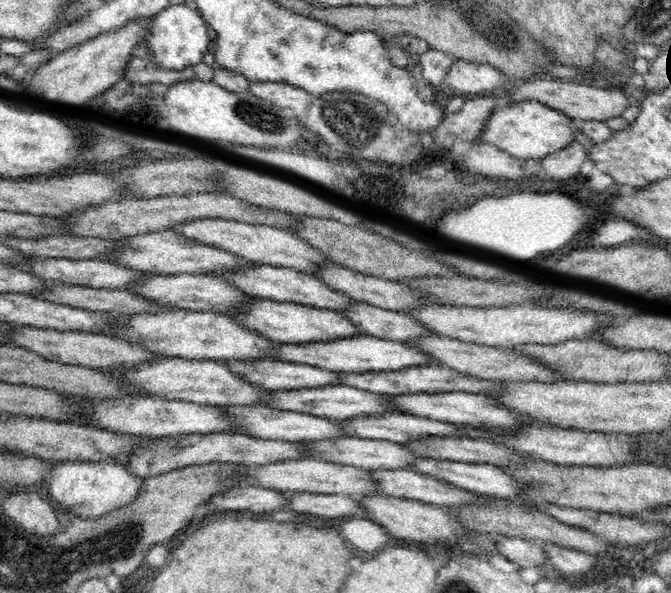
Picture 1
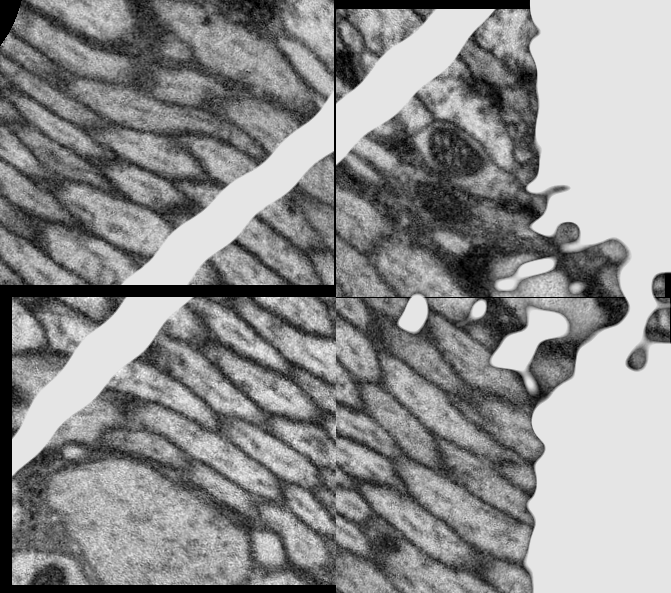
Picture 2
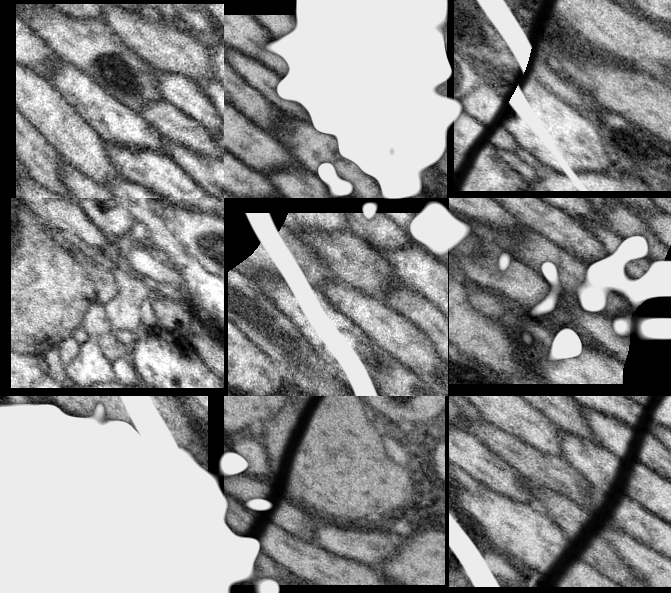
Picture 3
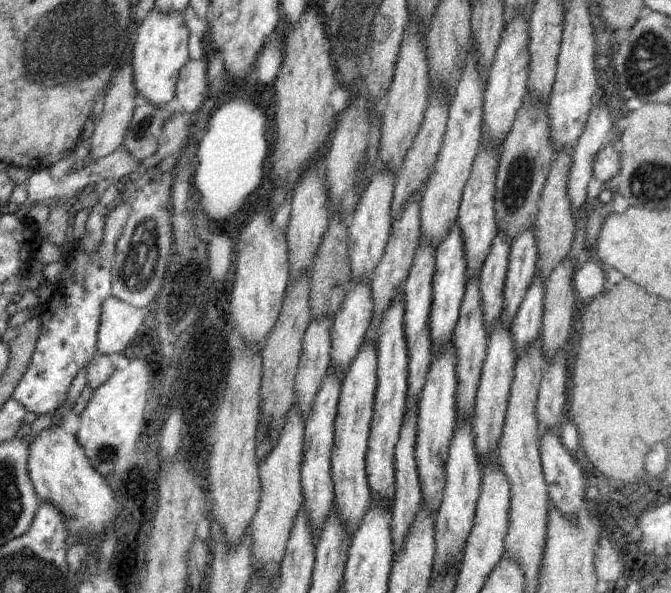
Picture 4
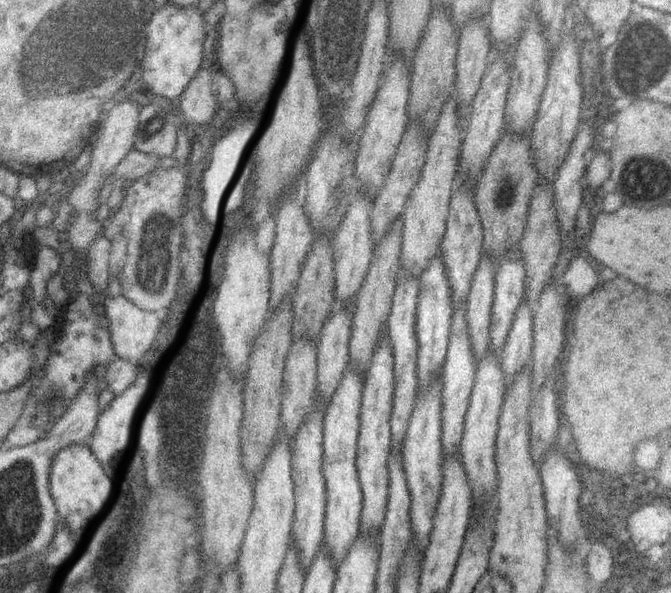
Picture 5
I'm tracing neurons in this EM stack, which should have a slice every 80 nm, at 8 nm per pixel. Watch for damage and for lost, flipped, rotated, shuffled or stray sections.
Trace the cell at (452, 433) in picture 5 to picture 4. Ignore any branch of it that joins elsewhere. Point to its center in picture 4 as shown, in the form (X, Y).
(471, 339)

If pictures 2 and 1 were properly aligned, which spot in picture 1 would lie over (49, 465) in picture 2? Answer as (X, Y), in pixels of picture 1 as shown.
(145, 581)

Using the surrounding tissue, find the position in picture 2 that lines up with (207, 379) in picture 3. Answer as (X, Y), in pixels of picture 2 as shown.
(489, 41)

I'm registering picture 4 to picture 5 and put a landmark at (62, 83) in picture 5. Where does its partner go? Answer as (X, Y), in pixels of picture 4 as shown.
(55, 80)

